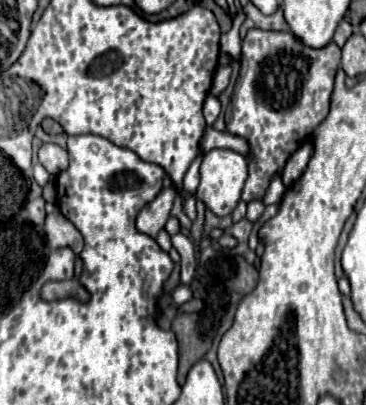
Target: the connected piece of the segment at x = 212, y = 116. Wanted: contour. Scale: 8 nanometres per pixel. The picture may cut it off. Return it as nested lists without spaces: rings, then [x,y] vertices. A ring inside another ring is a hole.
[[[208,95],[206,103],[204,103],[204,119],[206,119],[206,123],[214,123],[218,115],[220,115],[220,99],[216,95]]]

